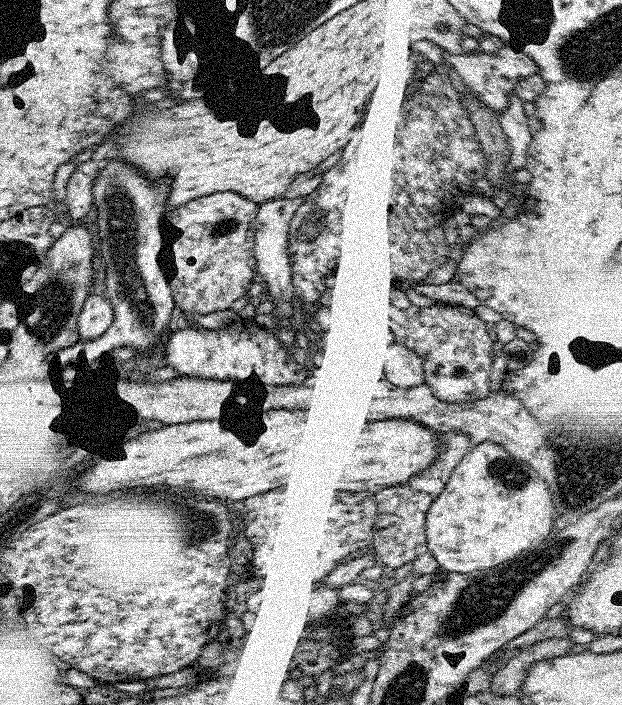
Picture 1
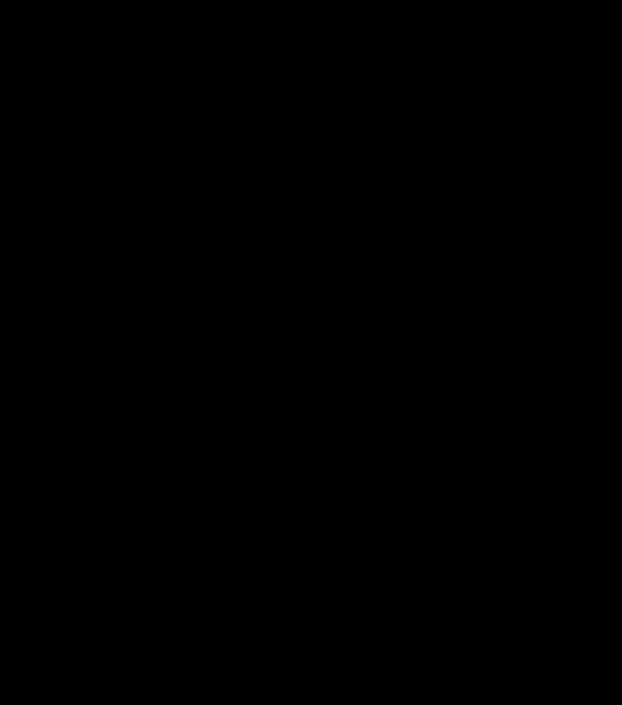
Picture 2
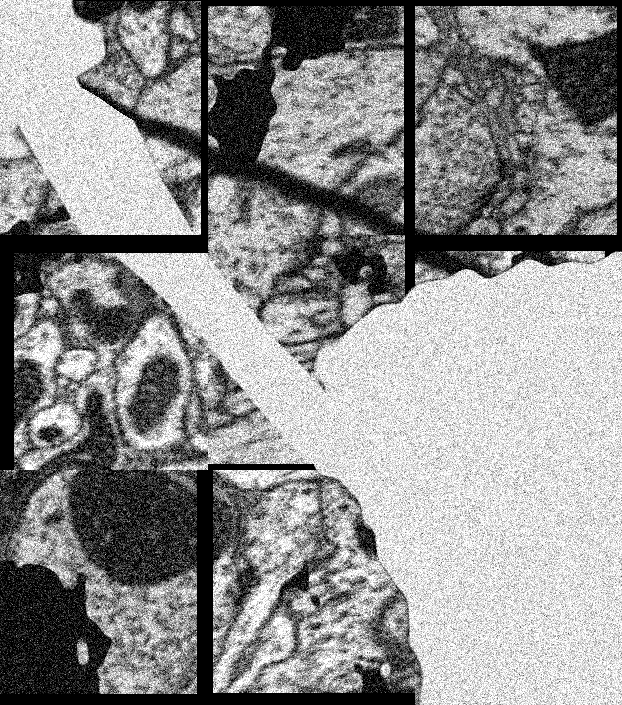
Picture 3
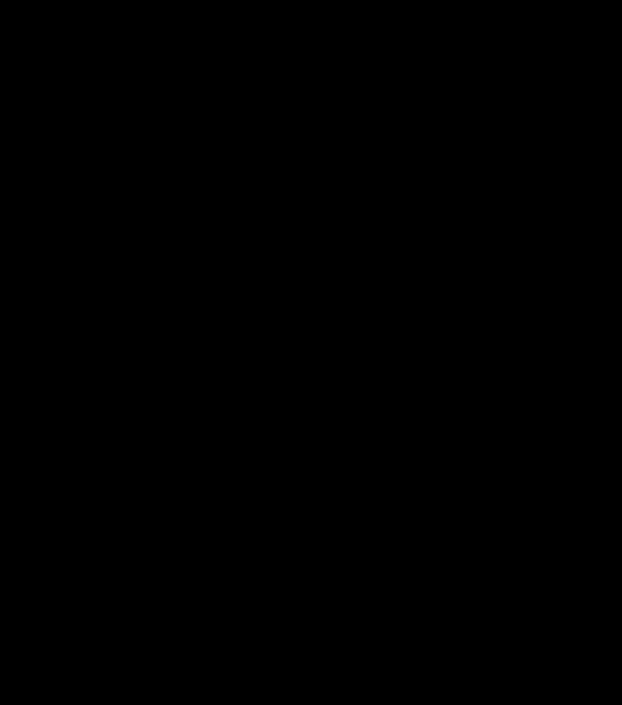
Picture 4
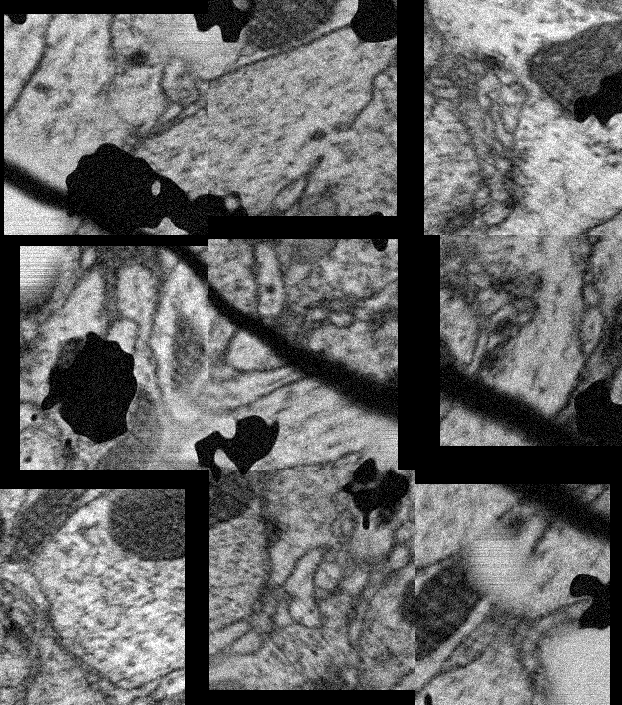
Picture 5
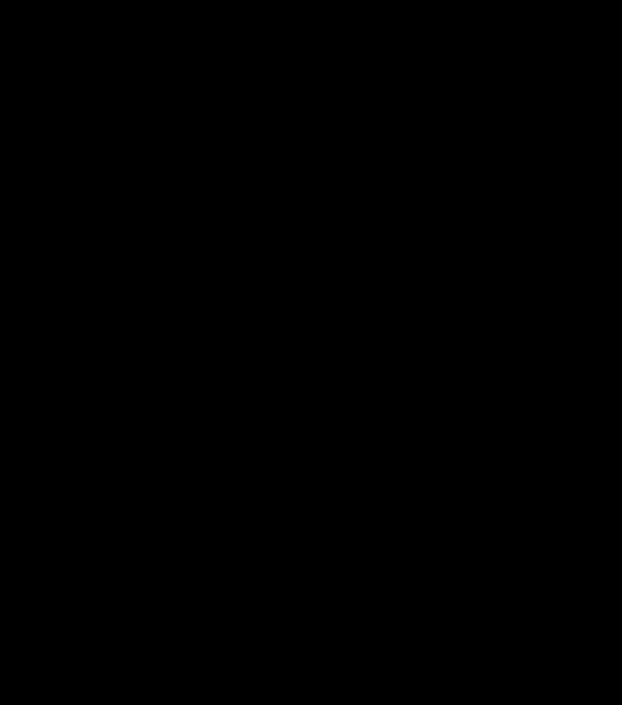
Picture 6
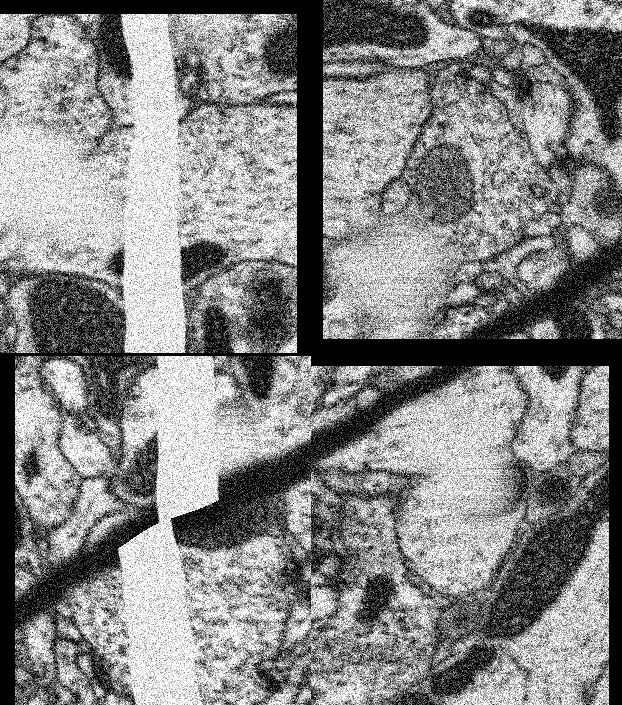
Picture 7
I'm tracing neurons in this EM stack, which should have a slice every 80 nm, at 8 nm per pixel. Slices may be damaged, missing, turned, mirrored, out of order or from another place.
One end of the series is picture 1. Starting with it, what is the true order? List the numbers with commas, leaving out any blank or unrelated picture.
1, 5, 3, 7

